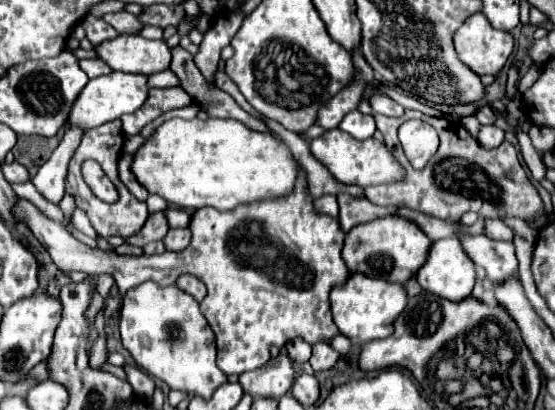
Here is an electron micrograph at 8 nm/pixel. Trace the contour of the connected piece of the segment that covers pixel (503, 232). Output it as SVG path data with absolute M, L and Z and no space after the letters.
M486 220L486 236L494 240L514 240L514 230L508 228L502 220Z

